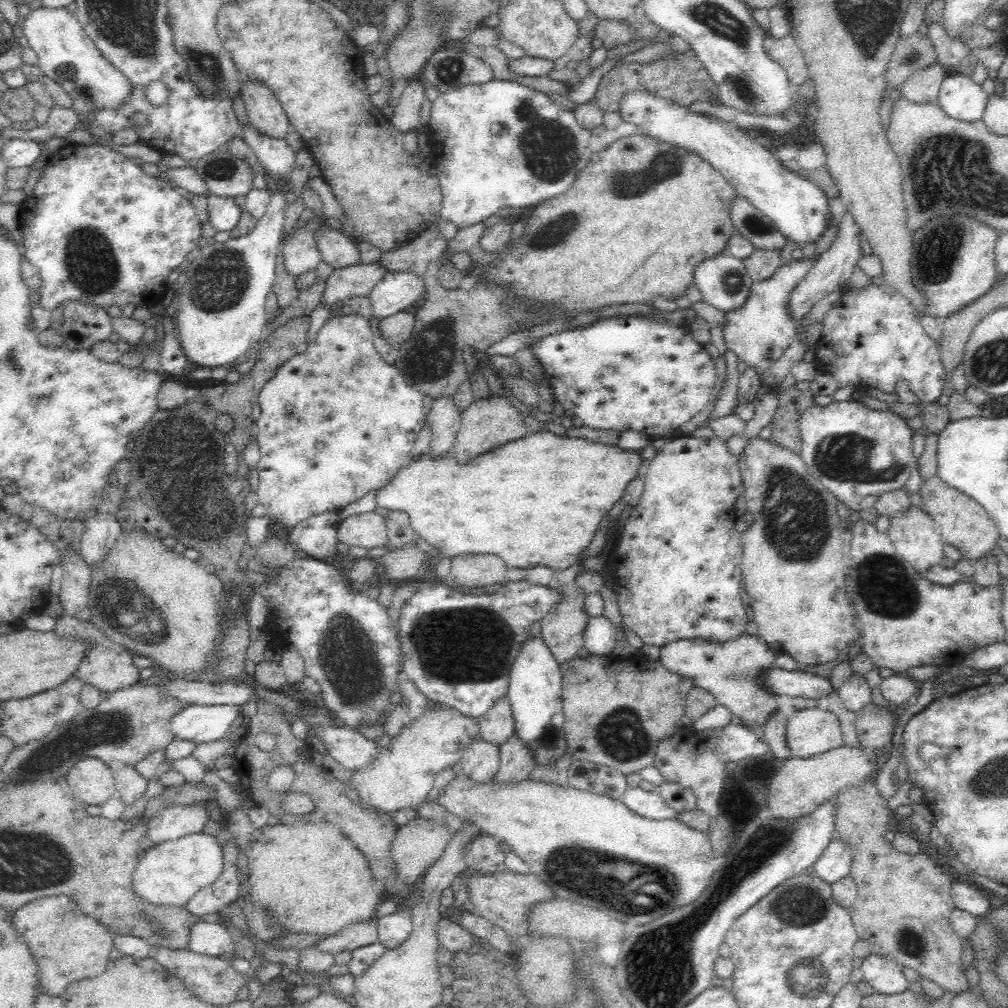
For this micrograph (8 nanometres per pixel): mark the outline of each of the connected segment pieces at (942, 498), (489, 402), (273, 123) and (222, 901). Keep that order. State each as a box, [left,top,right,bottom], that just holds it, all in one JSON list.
[[918,474,1000,562],[451,395,529,464],[240,80,289,138],[185,871,236,916]]

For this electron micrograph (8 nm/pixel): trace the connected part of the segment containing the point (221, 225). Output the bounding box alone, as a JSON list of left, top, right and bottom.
[206,195,243,232]

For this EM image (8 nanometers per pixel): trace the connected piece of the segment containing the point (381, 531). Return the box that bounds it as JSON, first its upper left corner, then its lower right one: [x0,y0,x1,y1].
[337,509,388,549]

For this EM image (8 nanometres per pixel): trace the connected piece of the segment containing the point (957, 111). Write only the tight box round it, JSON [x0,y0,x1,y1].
[937,74,989,120]

